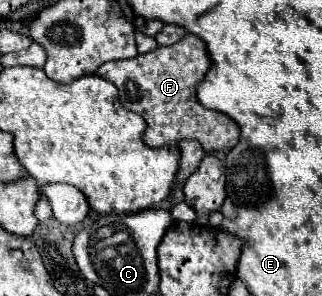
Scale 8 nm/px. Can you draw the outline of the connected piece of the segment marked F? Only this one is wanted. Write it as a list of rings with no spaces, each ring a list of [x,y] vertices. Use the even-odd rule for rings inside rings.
[[[186,35],[174,45],[156,47],[144,55],[136,55],[124,61],[110,61],[98,67],[98,75],[118,89],[118,99],[124,109],[134,111],[144,117],[146,131],[142,141],[148,147],[176,145],[182,139],[194,139],[202,145],[206,153],[228,153],[240,139],[240,127],[228,119],[224,113],[210,113],[198,105],[196,101],[196,85],[204,79],[210,67],[206,43],[200,37]],[[216,119],[216,121],[204,121]]]

